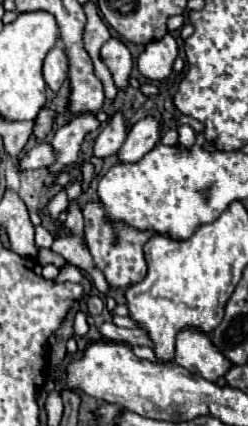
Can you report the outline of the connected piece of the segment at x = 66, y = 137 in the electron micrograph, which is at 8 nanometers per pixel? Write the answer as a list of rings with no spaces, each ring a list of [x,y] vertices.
[[[85,113],[85,115],[73,117],[65,127],[55,131],[55,135],[49,143],[55,151],[55,161],[47,167],[51,179],[55,179],[65,167],[69,167],[77,161],[79,145],[83,141],[83,137],[97,127],[99,127],[99,121],[95,119],[95,115]]]

